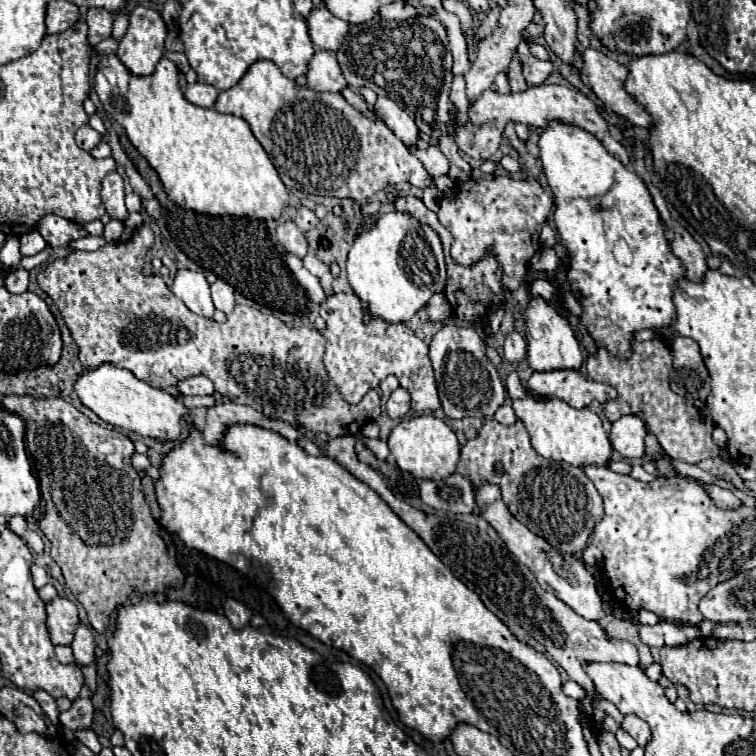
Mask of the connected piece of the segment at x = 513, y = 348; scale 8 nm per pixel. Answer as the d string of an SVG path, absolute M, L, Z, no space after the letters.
M508 332L504 340L504 356L508 362L516 364L526 356L526 342L518 332Z

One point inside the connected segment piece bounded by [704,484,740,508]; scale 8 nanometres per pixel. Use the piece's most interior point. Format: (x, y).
(724, 498)

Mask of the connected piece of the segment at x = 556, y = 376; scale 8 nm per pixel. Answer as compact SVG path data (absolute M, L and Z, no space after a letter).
M580 370L534 372L526 386L536 396L562 398L574 408L586 408L592 400L598 400L602 404L610 398L616 398L616 390L612 386L592 382Z

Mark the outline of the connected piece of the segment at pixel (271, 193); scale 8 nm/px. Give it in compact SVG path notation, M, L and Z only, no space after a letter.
M116 54L100 58L96 80L96 94L104 110L126 130L128 140L136 150L150 162L158 172L168 198L182 208L210 214L210 216L252 216L260 220L280 218L284 206L288 204L288 190L282 184L272 160L254 138L248 122L240 116L220 114L216 110L206 110L190 104L180 88L180 70L166 56L156 64L150 76L134 76Z

